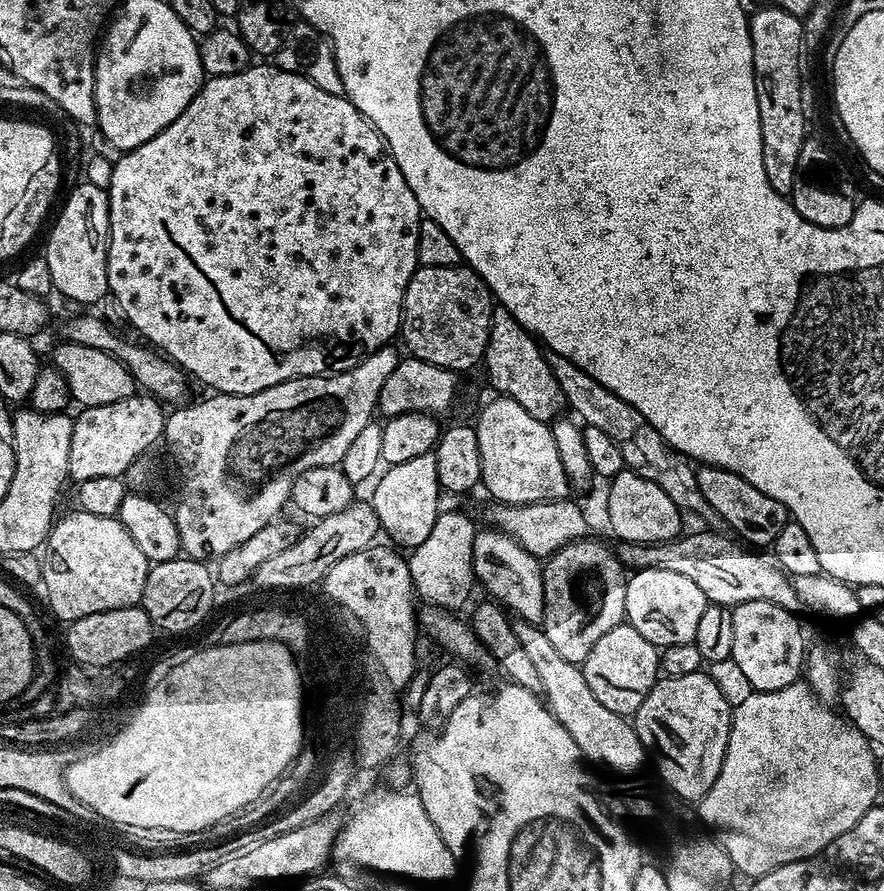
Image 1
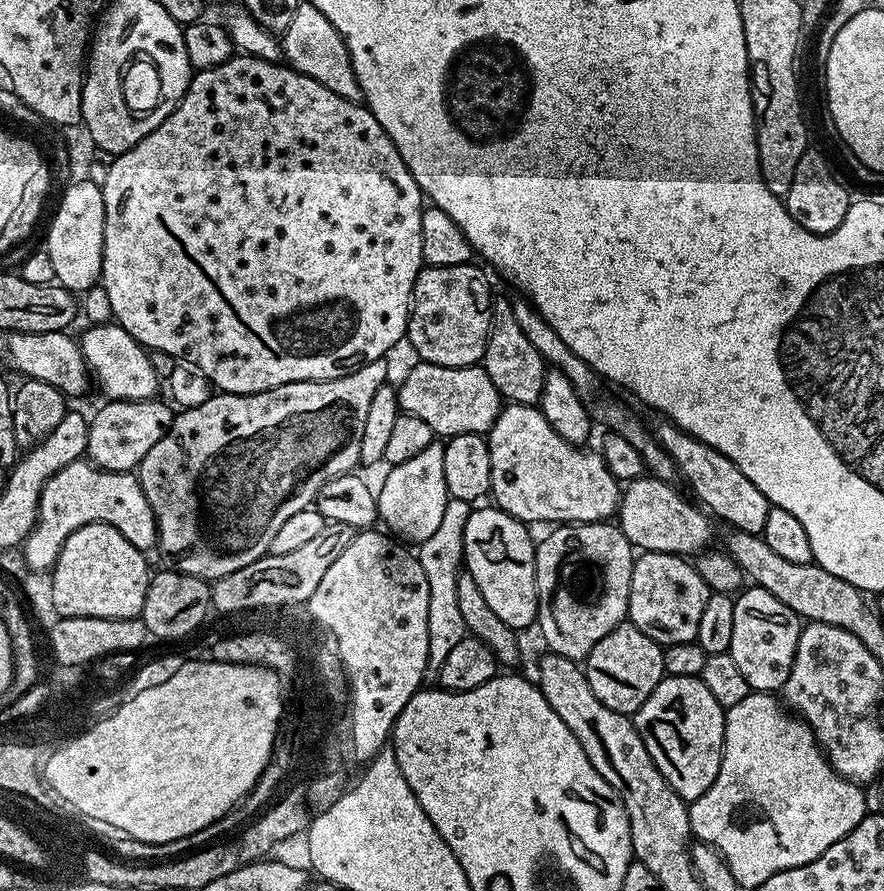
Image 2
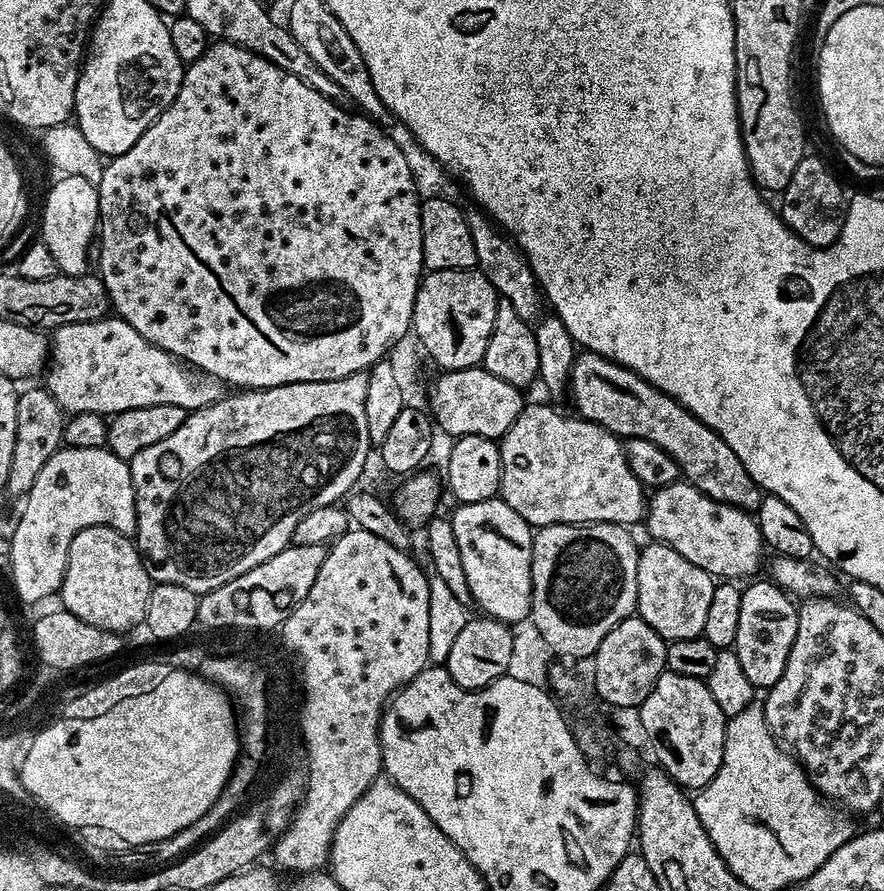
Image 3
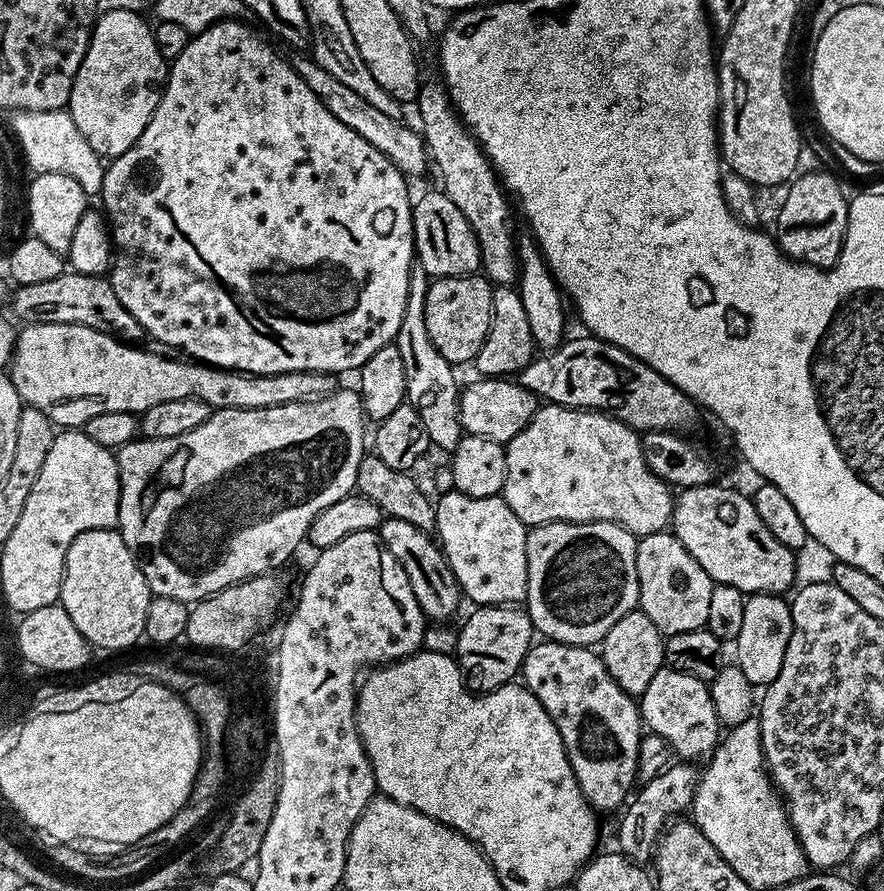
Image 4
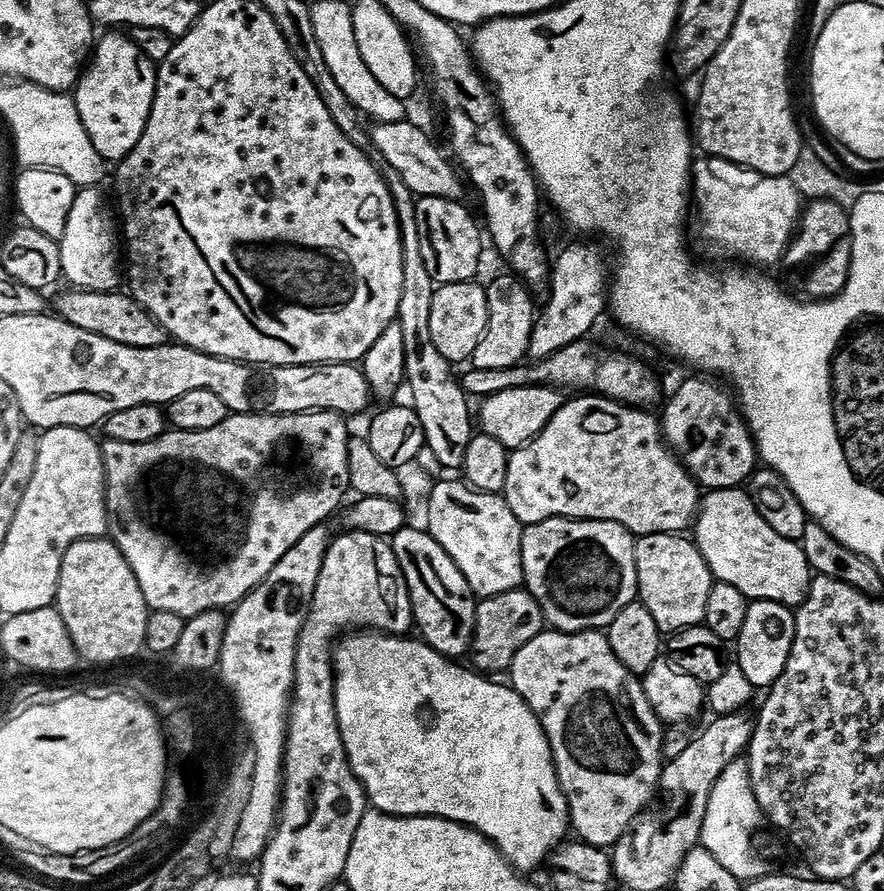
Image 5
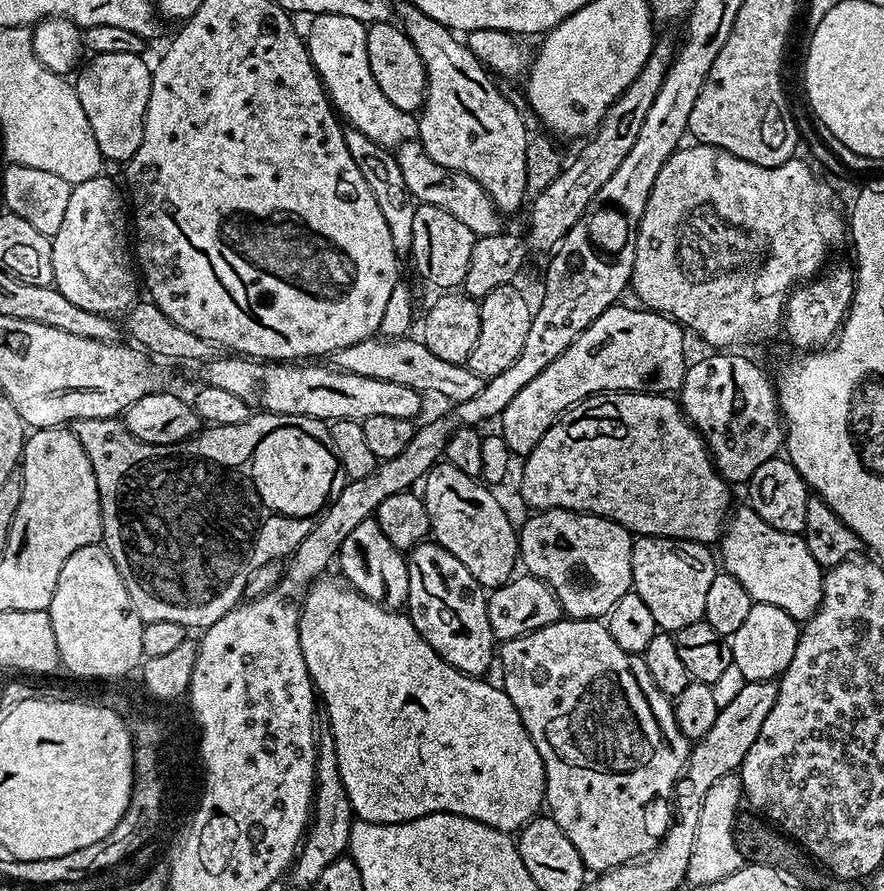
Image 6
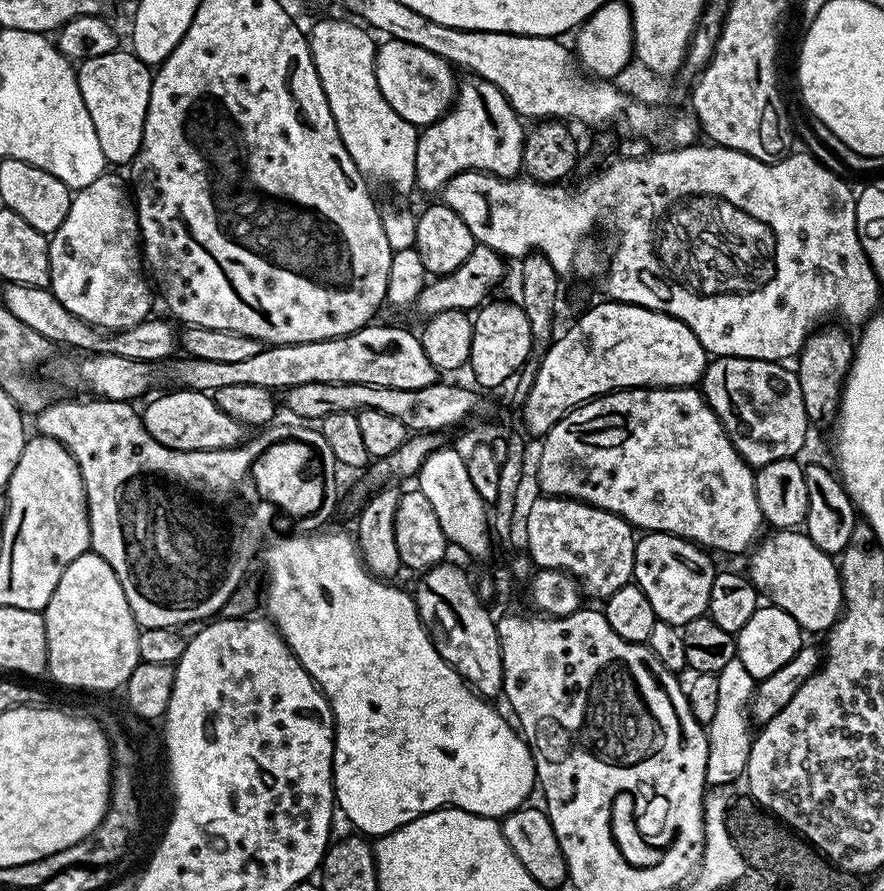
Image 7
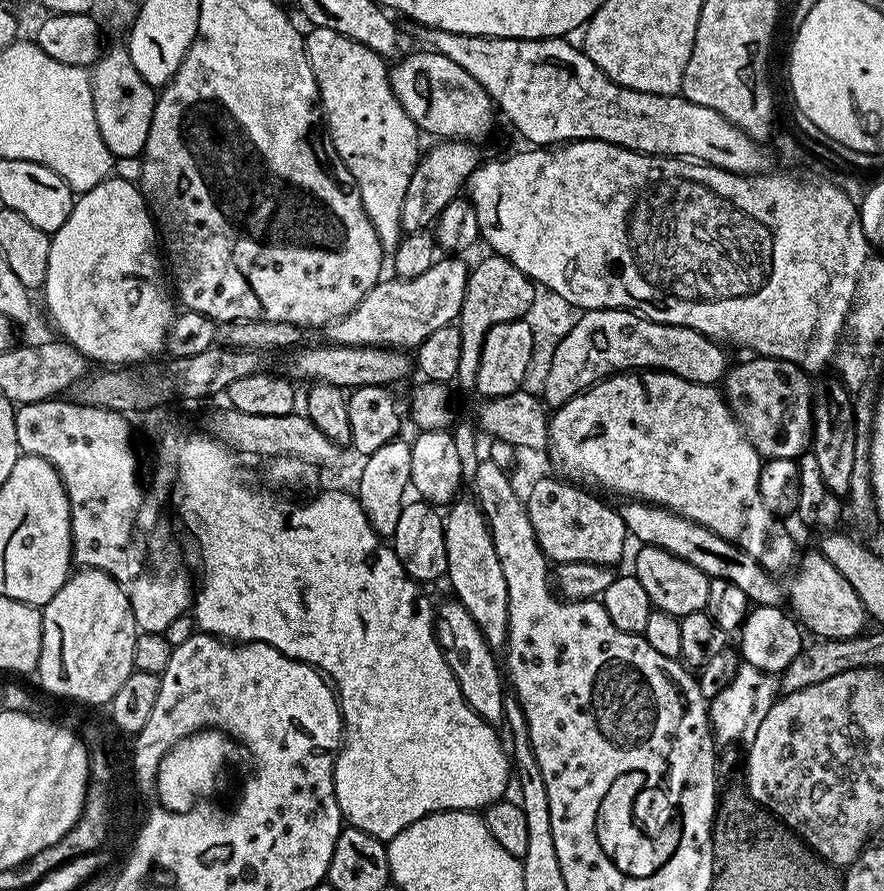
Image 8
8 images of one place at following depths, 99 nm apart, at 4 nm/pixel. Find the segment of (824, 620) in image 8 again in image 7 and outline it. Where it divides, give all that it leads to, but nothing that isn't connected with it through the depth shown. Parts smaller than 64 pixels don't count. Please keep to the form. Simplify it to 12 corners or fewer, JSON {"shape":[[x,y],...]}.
{"shape":[[772,530],[748,579],[805,633],[842,611],[837,561],[803,530]]}

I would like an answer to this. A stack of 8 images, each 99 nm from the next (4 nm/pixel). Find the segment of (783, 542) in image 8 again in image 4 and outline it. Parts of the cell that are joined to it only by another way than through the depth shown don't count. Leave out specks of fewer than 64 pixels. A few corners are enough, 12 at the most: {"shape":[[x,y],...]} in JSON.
{"shape":[[541,403],[509,440],[526,526],[672,522],[673,489],[618,417]]}

